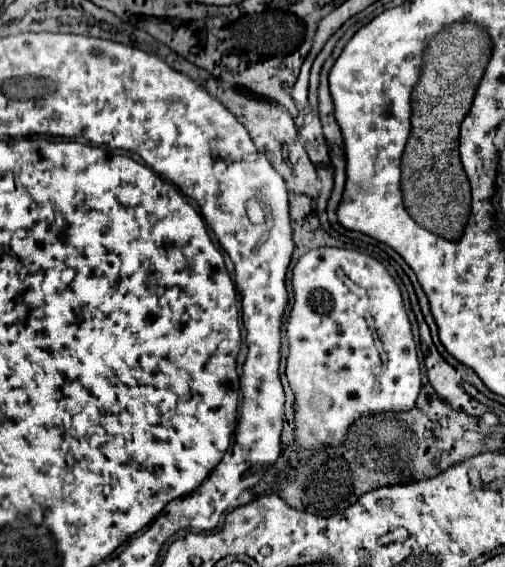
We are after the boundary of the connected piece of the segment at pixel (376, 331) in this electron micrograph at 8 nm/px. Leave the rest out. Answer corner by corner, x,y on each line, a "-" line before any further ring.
319,247
307,251
297,265
293,267
293,293
295,293
295,303
291,307
291,315
287,321
287,343
289,343
289,355
287,355
287,379
289,385
295,393
295,437
297,443
307,449
307,451
317,451
325,445
339,445
345,435
347,427
363,413
373,414
379,411
399,411
400,407
410,410
415,407
421,390
421,369
417,357
416,343
411,331
411,323
403,305
403,297
399,291
399,285
393,281
393,277
387,273
387,269
373,259
371,255
361,253
354,249
337,249
337,247

